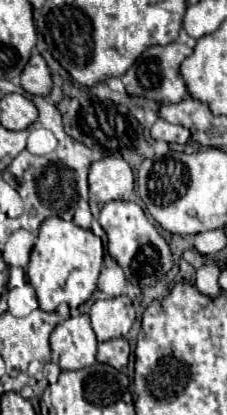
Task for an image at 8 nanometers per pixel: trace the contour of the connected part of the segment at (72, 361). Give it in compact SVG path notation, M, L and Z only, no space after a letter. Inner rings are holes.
M87 314L71 316L51 332L51 354L51 362L59 364L61 370L95 364L97 338Z

